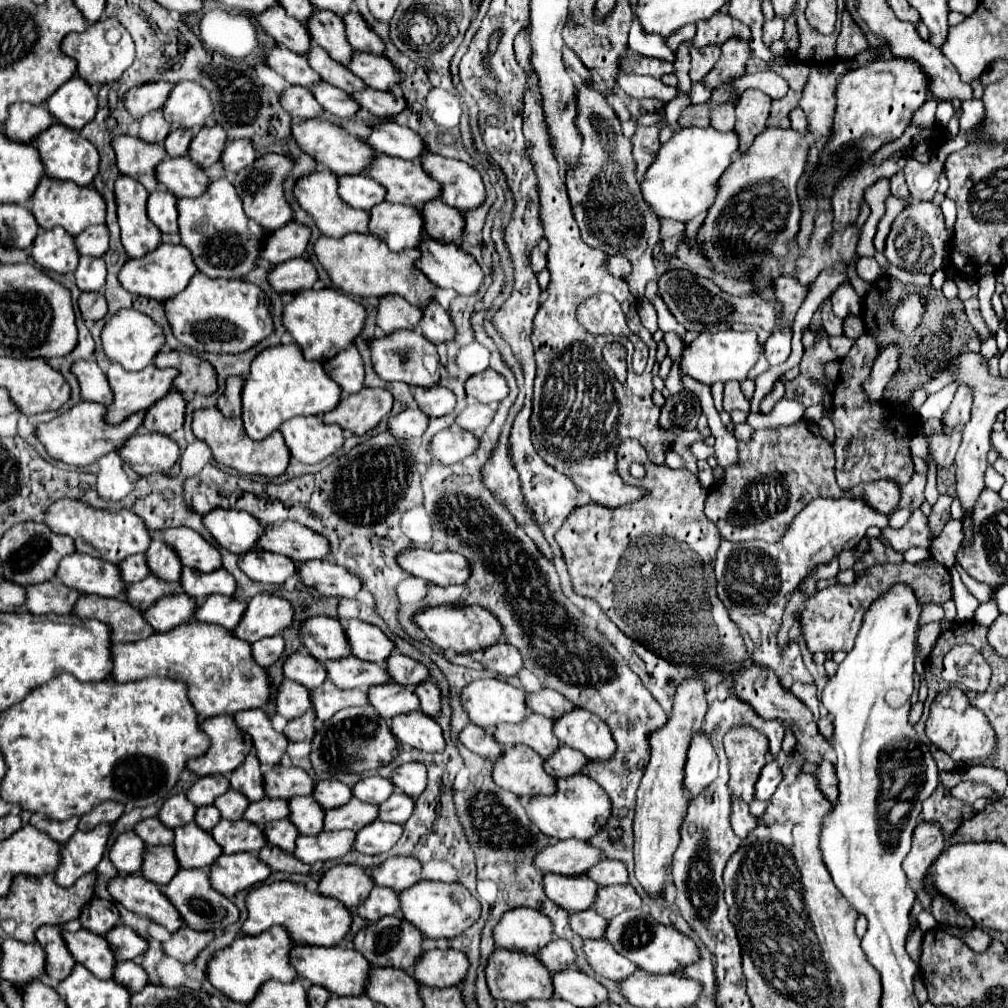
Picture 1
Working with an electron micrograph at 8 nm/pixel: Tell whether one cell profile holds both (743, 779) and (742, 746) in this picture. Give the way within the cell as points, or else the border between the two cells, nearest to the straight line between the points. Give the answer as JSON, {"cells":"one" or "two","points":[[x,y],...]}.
{"cells":"one","points":[[747,762]]}

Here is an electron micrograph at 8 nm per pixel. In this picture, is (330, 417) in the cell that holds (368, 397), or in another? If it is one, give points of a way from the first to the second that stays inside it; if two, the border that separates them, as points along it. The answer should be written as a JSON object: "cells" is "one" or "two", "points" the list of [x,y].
{"cells":"one","points":[[356,418],[333,416]]}

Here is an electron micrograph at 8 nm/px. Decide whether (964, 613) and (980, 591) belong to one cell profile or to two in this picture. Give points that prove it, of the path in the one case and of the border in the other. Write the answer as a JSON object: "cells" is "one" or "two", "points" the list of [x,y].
{"cells":"two","points":[[954,567],[959,572],[963,584],[980,603]]}

